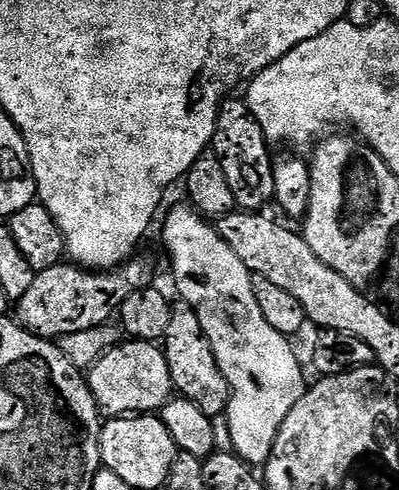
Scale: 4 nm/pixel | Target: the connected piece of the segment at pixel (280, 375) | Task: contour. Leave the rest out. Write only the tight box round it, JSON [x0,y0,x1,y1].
[162,204,308,467]

